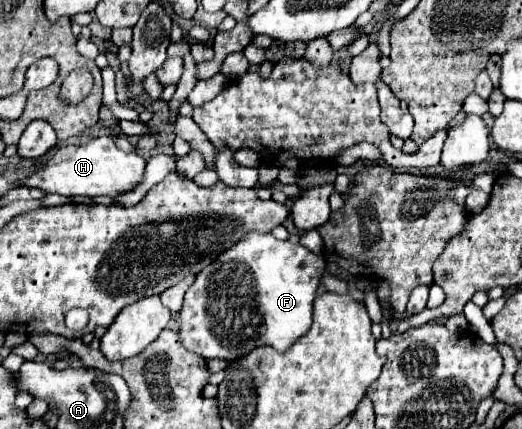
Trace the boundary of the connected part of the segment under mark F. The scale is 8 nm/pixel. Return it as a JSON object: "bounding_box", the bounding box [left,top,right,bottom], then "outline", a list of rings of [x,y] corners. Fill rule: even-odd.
{"bounding_box":[177,234,325,360],"outline":[[[247,234],[243,242],[235,248],[223,252],[211,266],[203,268],[195,282],[185,292],[183,308],[177,314],[181,344],[205,360],[239,360],[259,346],[271,346],[277,352],[287,352],[299,338],[307,334],[313,322],[313,302],[317,298],[317,288],[325,272],[325,258],[313,254],[301,244],[281,242],[273,234]]]}

